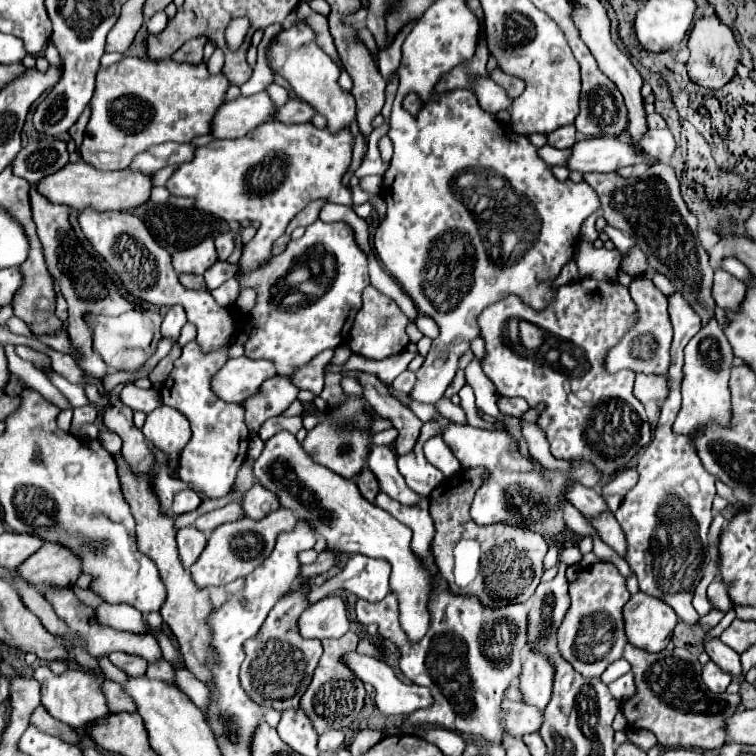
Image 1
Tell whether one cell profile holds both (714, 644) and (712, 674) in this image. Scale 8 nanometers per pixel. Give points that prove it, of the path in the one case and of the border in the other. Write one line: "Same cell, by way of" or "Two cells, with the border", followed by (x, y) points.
Two cells, with the border (711, 661), (714, 661), (721, 669), (723, 669), (723, 671), (726, 671), (733, 678)

